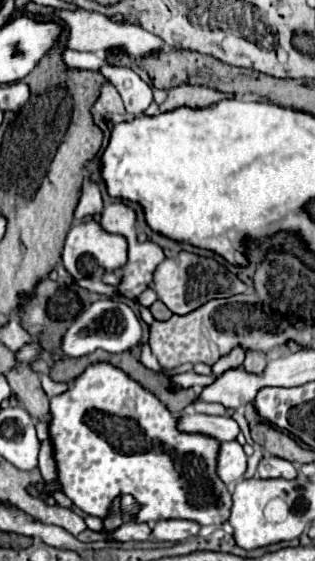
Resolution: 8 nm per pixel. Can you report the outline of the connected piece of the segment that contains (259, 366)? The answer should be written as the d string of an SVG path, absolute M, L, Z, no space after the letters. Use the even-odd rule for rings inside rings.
M253 349L247 351L247 357L245 357L245 361L243 361L243 367L245 367L247 371L259 373L259 371L265 369L265 365L267 365L267 353L263 353L263 351L253 351Z

